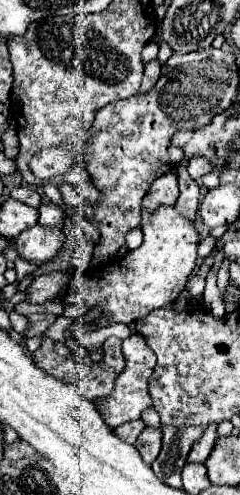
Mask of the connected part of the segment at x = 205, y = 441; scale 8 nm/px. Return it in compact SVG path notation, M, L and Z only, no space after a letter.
M211 422L211 424L207 426L207 430L203 430L203 436L193 444L187 462L201 462L201 464L203 464L203 462L207 460L207 454L213 450L215 438L217 438L217 424Z

